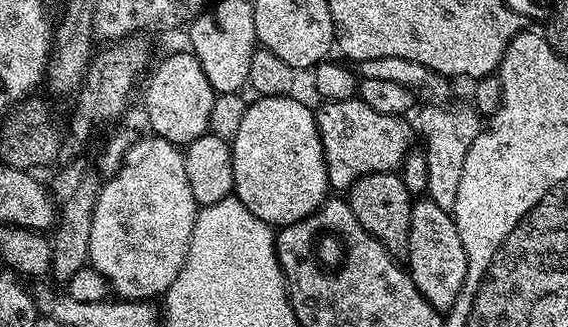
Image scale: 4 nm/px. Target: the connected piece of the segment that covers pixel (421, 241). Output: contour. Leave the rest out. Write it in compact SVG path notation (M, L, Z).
M429 199L415 200L408 235L409 261L408 272L416 283L420 295L424 295L424 299L428 299L428 303L432 303L434 309L450 310L464 287L468 271L464 243L460 243L460 231L456 231L451 210L436 207L436 203Z

